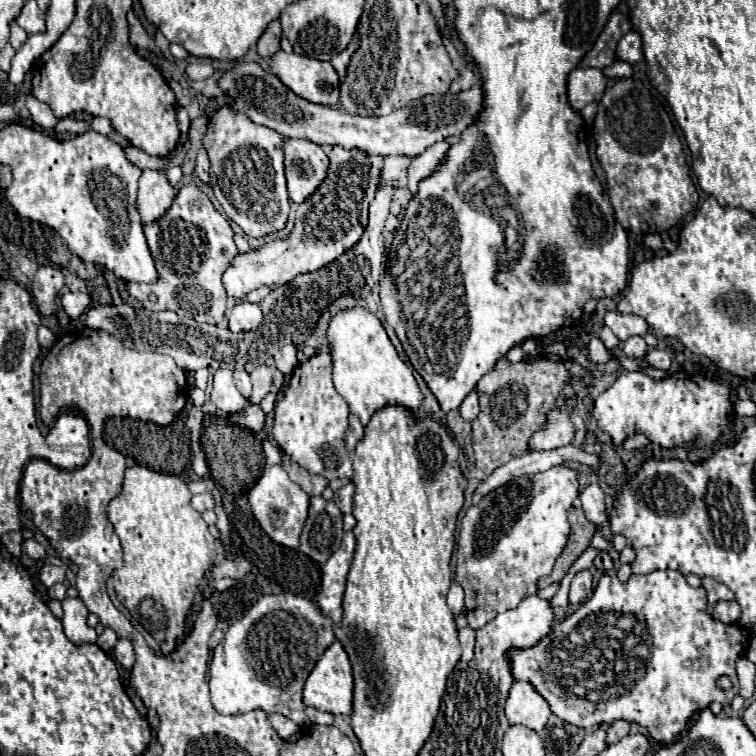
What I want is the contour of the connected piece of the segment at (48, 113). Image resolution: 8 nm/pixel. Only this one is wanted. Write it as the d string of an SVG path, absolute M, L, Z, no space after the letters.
M27 95L25 107L29 109L31 119L33 119L35 125L39 125L39 127L43 127L43 129L51 129L51 127L57 125L57 117L55 117L53 111L49 109L49 105L37 101L33 95Z

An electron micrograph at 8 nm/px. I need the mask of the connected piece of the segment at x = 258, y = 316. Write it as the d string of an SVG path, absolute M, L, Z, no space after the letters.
M239 303L231 309L229 329L233 333L257 331L261 321L263 321L263 313L261 313L261 307L257 303Z

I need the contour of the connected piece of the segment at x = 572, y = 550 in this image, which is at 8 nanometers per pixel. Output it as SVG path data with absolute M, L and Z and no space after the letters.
M571 507L571 509L569 509L569 523L571 523L569 541L567 541L563 553L559 555L553 571L551 571L547 577L543 577L541 581L537 581L539 589L549 587L551 583L559 583L559 581L567 575L567 571L569 571L571 565L575 563L575 559L589 547L591 537L593 537L595 531L597 531L597 527L585 517L585 513L583 513L581 507Z

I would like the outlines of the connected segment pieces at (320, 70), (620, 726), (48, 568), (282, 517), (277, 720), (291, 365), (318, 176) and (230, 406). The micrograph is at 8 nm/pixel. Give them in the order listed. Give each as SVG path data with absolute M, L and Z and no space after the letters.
M279 49L273 57L267 57L267 63L273 75L299 97L319 105L339 103L339 77L329 61L317 61Z
M615 721L609 725L609 731L607 731L607 743L617 743L621 741L625 735L629 735L629 729L631 729L631 723L629 721Z
M43 565L41 569L41 583L45 587L51 587L55 583L61 583L65 579L65 567L57 567L57 565Z
M267 465L261 473L261 477L251 485L249 489L249 503L253 509L255 519L259 521L261 529L279 545L285 545L289 549L299 547L299 533L307 519L309 509L309 495L289 479L289 475L283 471L281 465Z
M273 713L273 715L269 715L269 723L273 725L273 729L277 731L277 735L281 737L281 739L287 739L287 737L291 737L299 727L293 723L293 721L289 721L287 717L283 717L283 715L277 715L277 713Z
M283 345L277 353L275 353L275 365L281 373L285 375L291 375L291 371L299 365L299 359L297 359L297 347L295 345Z
M283 139L285 147L285 177L289 199L295 203L303 203L325 179L329 159L325 151L305 139Z
M219 369L215 373L211 401L217 405L219 413L241 413L247 407L247 399L233 385L231 369Z

